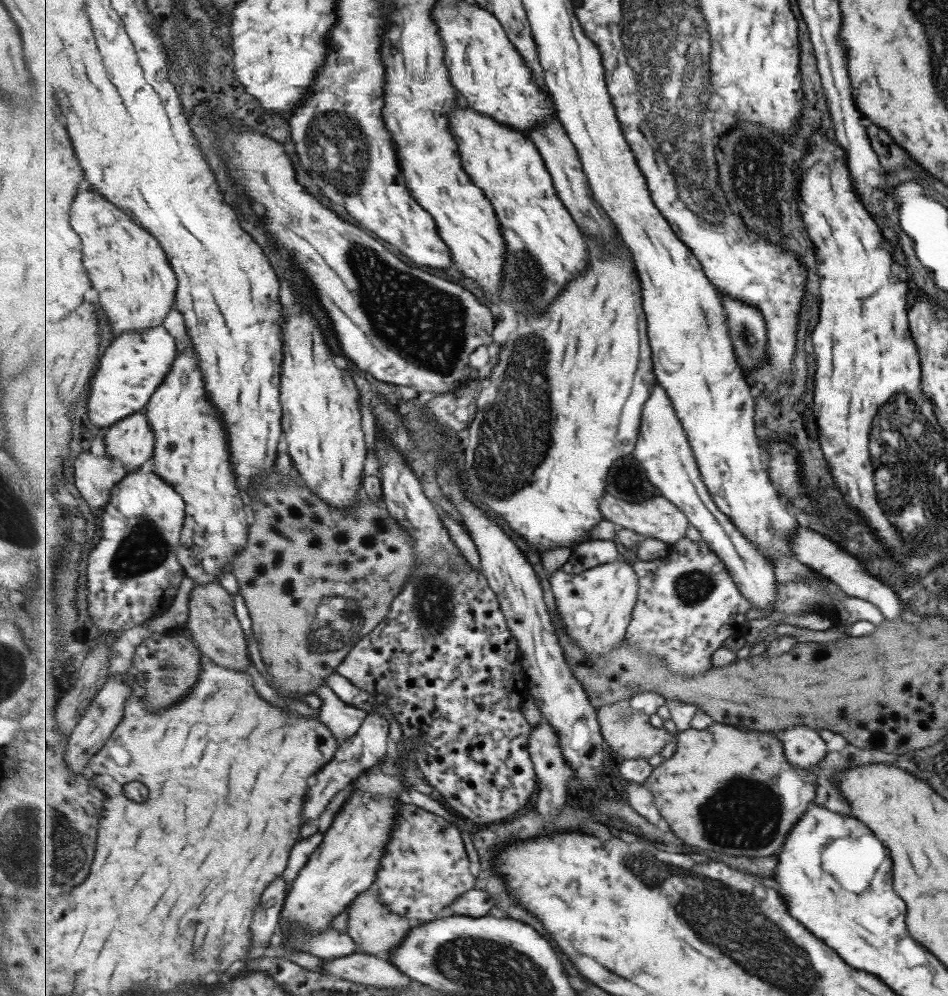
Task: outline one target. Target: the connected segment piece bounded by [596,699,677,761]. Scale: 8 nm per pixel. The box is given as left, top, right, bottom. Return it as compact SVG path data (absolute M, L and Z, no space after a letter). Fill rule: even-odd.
M621 700L615 704L607 704L597 708L599 724L602 726L602 734L608 745L613 749L616 758L624 759L649 758L660 753L669 742L673 742L677 737L673 736L665 728L655 728L648 719L645 712L637 712L630 706L630 700Z

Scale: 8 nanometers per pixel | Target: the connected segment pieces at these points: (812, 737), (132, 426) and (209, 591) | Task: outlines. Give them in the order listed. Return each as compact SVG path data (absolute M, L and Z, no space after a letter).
M795 725L780 733L785 747L787 759L795 767L809 769L823 759L826 754L825 741L823 741L816 729L807 725Z
M146 409L110 427L105 438L105 452L131 472L153 457L154 450L155 431Z
M219 581L197 585L191 590L188 608L188 629L191 631L194 641L199 643L200 651L213 662L223 665L227 669L246 671L251 661L247 650L248 638L245 637L245 632L235 616L233 595L229 594Z

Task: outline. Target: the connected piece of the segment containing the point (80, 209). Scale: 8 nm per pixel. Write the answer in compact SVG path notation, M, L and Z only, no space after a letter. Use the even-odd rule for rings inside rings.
M89 184L75 197L70 216L71 226L82 238L84 264L94 286L93 296L107 318L111 318L113 335L163 324L177 300L179 282L158 237Z

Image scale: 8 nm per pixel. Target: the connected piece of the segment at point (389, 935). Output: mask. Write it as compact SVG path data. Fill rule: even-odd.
M374 883L373 887L359 895L359 898L349 906L347 913L347 933L351 935L351 938L363 948L363 952L385 959L391 958L391 954L394 954L395 950L399 950L399 947L403 946L403 941L410 934L414 924L407 917L391 911L382 902L377 883Z

